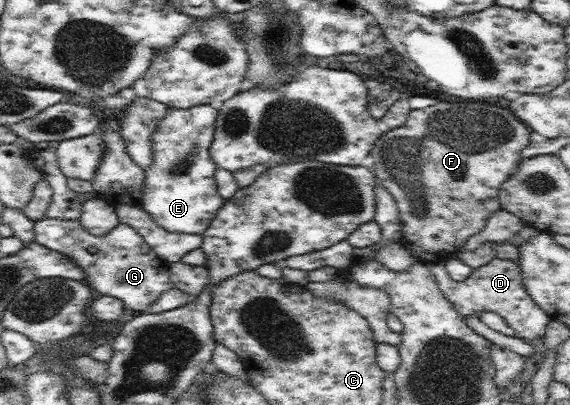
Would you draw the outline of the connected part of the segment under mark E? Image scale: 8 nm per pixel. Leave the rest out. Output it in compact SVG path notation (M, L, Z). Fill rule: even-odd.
M211 106L168 108L167 115L152 133L153 159L144 171L142 208L165 231L202 235L219 208L223 207L223 196L219 195L215 185L218 167L210 158L217 119L218 110Z

